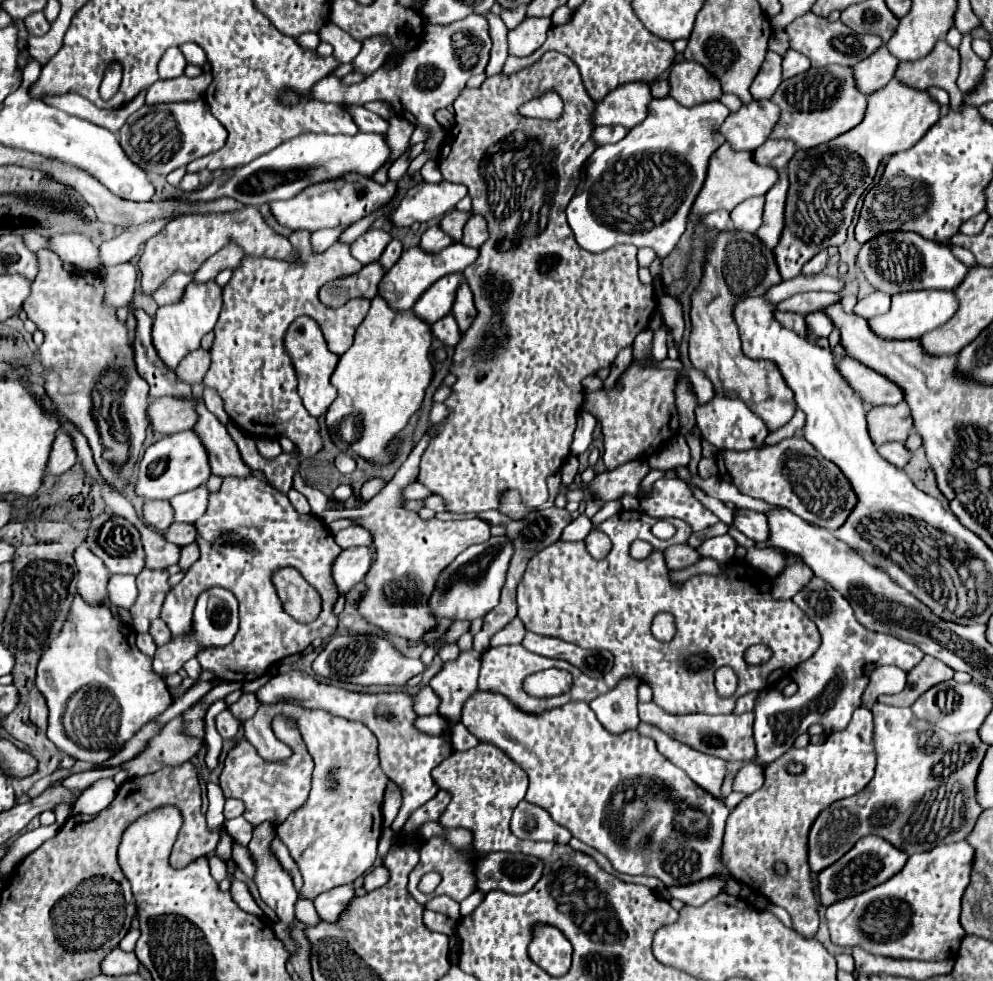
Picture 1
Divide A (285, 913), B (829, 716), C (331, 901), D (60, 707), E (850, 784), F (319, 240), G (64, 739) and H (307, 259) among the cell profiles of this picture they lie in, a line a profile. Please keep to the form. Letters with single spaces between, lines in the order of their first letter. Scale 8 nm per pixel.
A
B
C
D G
E
F
H

